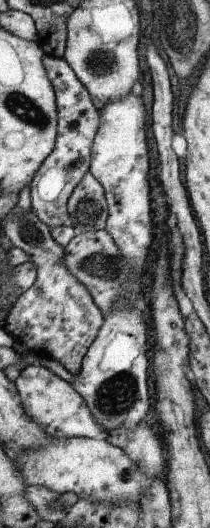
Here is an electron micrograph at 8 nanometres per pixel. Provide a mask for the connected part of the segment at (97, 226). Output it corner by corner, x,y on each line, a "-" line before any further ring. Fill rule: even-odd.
89,172
70,195
68,209
77,234
105,230
109,209
105,190

